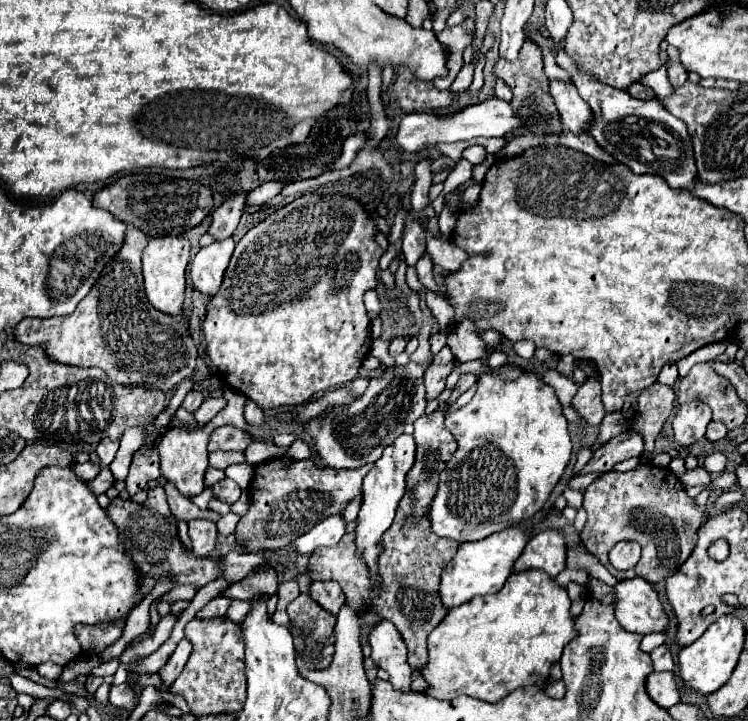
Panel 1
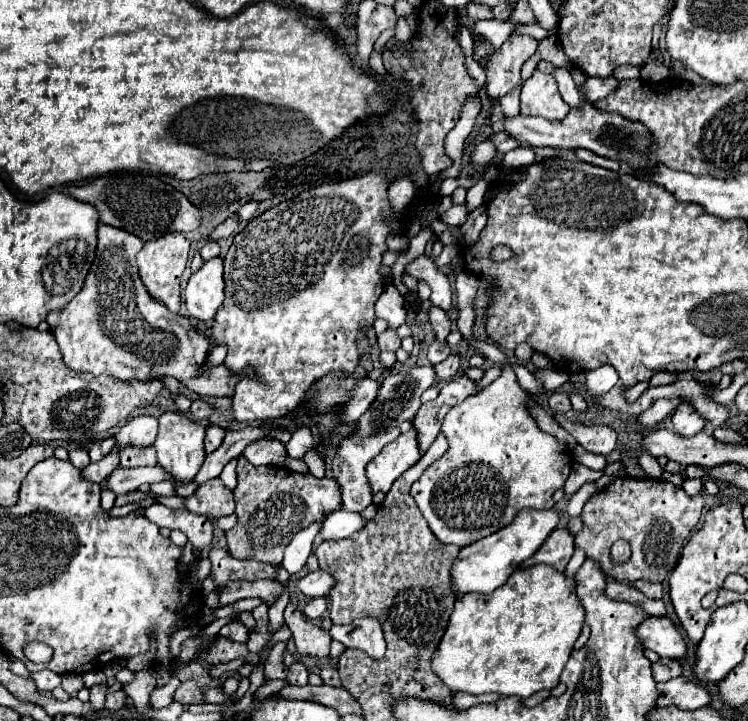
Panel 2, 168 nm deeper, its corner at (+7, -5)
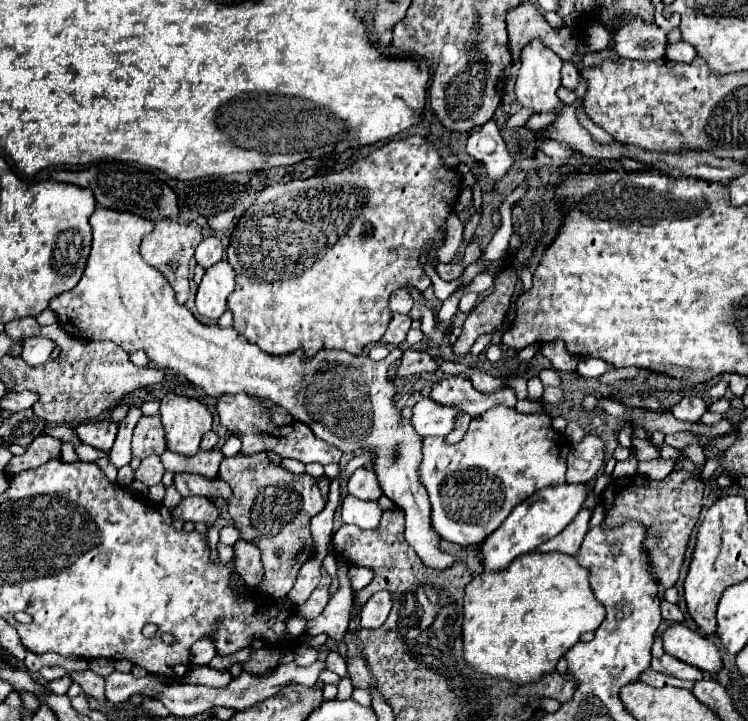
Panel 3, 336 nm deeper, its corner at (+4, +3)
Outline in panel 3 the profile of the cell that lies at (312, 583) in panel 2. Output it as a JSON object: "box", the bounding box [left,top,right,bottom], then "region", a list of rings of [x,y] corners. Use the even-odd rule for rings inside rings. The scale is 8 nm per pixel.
{"box":[349,567,375,591],"region":[[[349,567],[349,577],[351,577],[351,585],[355,591],[361,591],[365,585],[371,583],[371,579],[375,577],[373,569],[369,571],[367,567]]]}

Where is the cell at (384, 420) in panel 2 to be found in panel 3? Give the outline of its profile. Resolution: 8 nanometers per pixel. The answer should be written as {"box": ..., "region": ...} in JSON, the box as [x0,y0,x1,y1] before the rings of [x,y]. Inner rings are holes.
{"box":[349,469,383,501],"region":[[[357,469],[351,477],[349,477],[349,495],[357,497],[357,499],[367,499],[367,501],[377,501],[383,491],[377,483],[377,477],[373,471],[367,469]]]}

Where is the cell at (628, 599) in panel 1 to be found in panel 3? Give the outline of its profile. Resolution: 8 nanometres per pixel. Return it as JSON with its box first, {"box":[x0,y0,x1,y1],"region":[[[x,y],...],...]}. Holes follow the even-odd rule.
{"box":[663,623,723,673],"region":[[[673,623],[663,633],[663,645],[665,651],[679,661],[693,665],[707,673],[719,673],[723,669],[721,653],[715,643],[711,643],[707,637],[691,631],[683,623]]]}

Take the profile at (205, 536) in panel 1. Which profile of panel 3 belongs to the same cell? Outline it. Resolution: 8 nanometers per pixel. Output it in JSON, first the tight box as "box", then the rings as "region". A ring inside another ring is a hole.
{"box":[173,497,219,525],"region":[[[185,497],[175,507],[173,515],[191,523],[205,523],[205,525],[213,525],[219,517],[217,507],[207,497]]]}

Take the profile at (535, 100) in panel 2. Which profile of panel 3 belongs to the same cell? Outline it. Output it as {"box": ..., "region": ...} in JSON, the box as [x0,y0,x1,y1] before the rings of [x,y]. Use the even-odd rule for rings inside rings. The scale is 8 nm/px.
{"box":[515,39,563,113],"region":[[[533,39],[531,43],[527,43],[521,51],[519,75],[515,83],[515,93],[519,103],[523,107],[535,109],[537,113],[547,113],[547,111],[559,113],[563,109],[563,103],[557,97],[557,89],[561,87],[561,65],[563,61],[559,59],[559,55],[555,55],[549,47],[545,47],[541,39]]]}

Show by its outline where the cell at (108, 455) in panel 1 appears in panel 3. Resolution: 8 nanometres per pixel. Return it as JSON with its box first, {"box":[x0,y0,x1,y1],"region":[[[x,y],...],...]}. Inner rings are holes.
{"box":[75,421,117,449],"region":[[[95,421],[95,423],[79,423],[75,427],[77,437],[95,449],[111,449],[117,437],[117,425],[111,421]]]}

